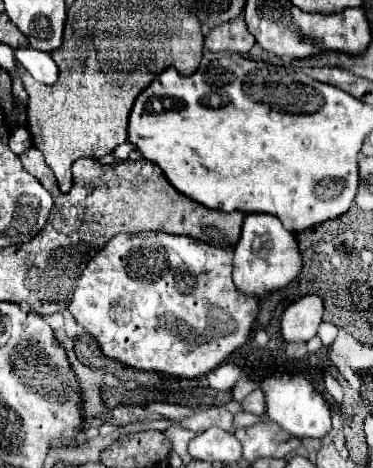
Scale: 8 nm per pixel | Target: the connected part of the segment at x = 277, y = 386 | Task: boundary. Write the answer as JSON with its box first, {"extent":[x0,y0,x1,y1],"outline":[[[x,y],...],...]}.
{"extent":[263,375,331,439],"outline":[[[275,375],[265,379],[263,383],[263,393],[265,393],[265,415],[281,425],[287,433],[299,439],[307,437],[323,437],[331,429],[331,411],[325,399],[313,389],[313,385],[297,375]]]}

